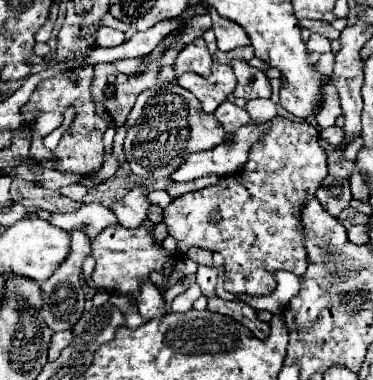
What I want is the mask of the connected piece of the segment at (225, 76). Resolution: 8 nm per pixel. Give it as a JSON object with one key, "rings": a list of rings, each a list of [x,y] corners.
{"rings":[[[213,63],[209,77],[199,77],[197,73],[183,73],[177,83],[195,93],[205,113],[213,113],[235,89],[235,75],[229,65]]]}

